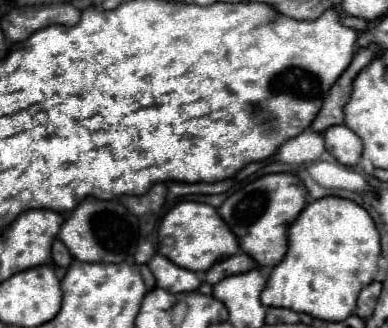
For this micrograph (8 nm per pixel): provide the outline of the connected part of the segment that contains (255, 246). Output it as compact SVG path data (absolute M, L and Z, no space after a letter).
M269 173L241 185L219 207L219 215L237 235L241 249L261 267L275 267L287 253L287 229L299 217L307 203L307 189L293 173Z

